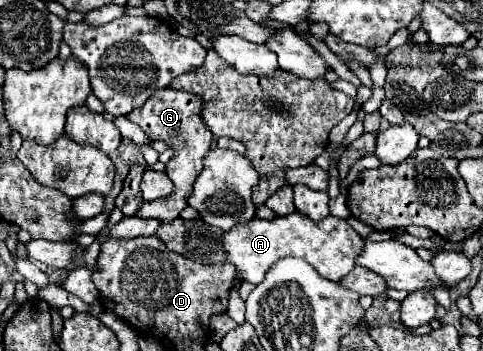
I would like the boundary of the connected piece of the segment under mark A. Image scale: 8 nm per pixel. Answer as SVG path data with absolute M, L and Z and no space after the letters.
M293 213L277 217L275 221L265 221L253 217L247 225L237 225L223 235L223 249L227 251L227 261L237 267L241 281L261 283L269 267L283 257L301 257L315 267L319 275L331 281L339 281L355 267L355 257L363 249L363 239L357 231L339 217L325 217L319 223L311 223L305 215Z

